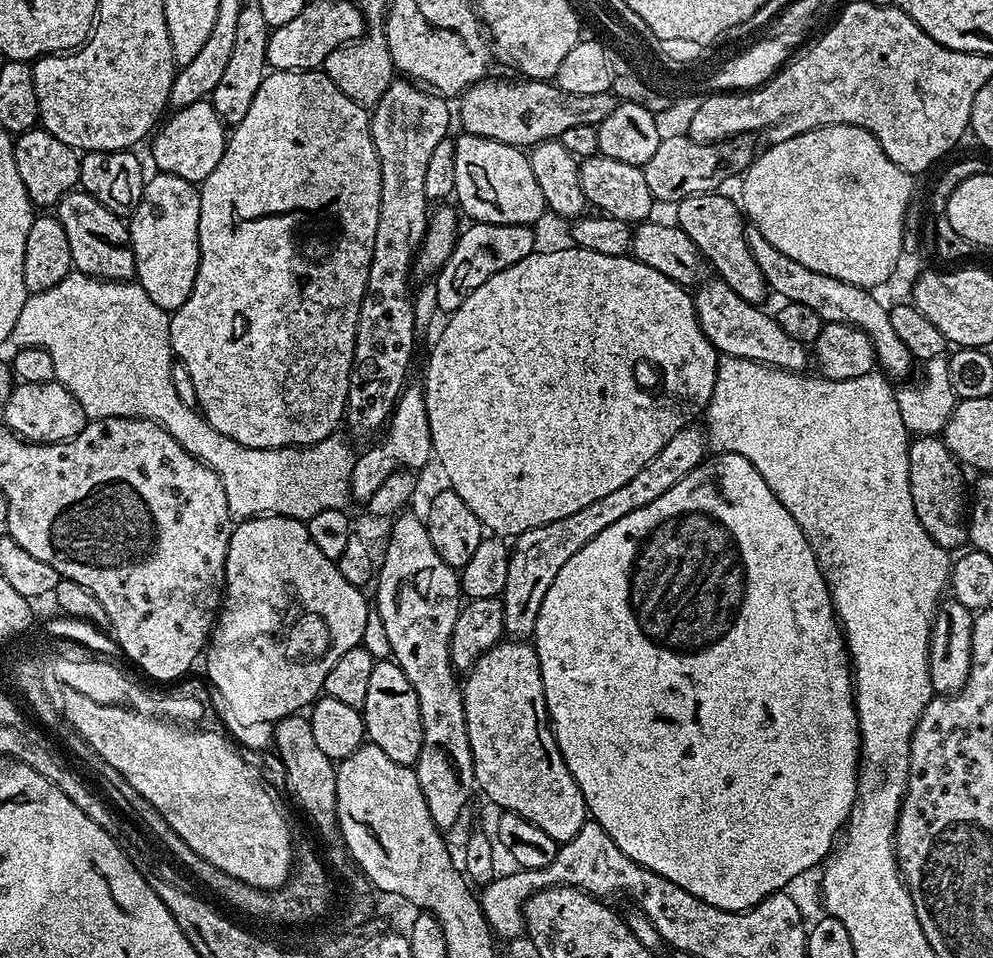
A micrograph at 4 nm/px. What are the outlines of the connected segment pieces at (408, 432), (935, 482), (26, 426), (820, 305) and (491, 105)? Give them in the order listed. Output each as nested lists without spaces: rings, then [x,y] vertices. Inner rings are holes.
[[[409,383],[396,399],[396,407],[392,409],[391,417],[386,425],[387,431],[392,431],[381,444],[368,448],[364,453],[359,453],[354,462],[352,471],[352,490],[350,493],[353,501],[366,502],[390,478],[390,474],[400,470],[417,470],[428,464],[428,459],[433,459],[432,435],[430,422],[426,414],[424,390],[419,383]]]
[[[936,436],[917,437],[908,447],[910,458],[911,498],[923,529],[944,549],[953,551],[966,540],[964,525],[965,500],[962,500],[964,480],[961,465],[943,439]]]
[[[56,380],[45,384],[17,383],[8,401],[2,405],[2,412],[3,423],[8,431],[34,444],[57,444],[63,440],[73,440],[89,423],[88,415],[82,410],[78,398],[74,398],[72,391]]]
[[[749,227],[744,237],[750,246],[750,254],[754,254],[754,262],[758,262],[758,270],[762,270],[762,278],[766,278],[769,289],[773,293],[777,292],[782,301],[810,306],[811,310],[829,324],[853,324],[870,338],[879,371],[883,375],[893,381],[898,380],[896,382],[903,381],[908,376],[906,374],[911,370],[912,364],[914,365],[914,357],[910,354],[910,350],[906,350],[902,338],[898,338],[894,326],[890,326],[888,308],[876,297],[876,294],[869,289],[854,286],[850,282],[842,282],[838,278],[818,274],[802,266],[802,262],[794,262],[794,258],[786,258],[786,254],[782,254],[782,250],[778,250],[778,246],[770,243],[757,228]]]
[[[480,81],[461,93],[460,106],[456,109],[458,122],[460,120],[463,126],[461,129],[467,135],[486,137],[519,148],[559,139],[562,132],[571,127],[601,124],[618,103],[612,92],[572,95],[549,81],[490,81]]]

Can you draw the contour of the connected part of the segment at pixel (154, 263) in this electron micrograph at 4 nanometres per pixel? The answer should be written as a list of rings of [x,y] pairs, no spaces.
[[[162,171],[155,175],[147,177],[142,198],[127,221],[128,240],[134,250],[135,283],[146,290],[154,306],[171,314],[180,309],[186,298],[190,298],[190,290],[198,274],[200,193],[197,185],[181,176]]]

